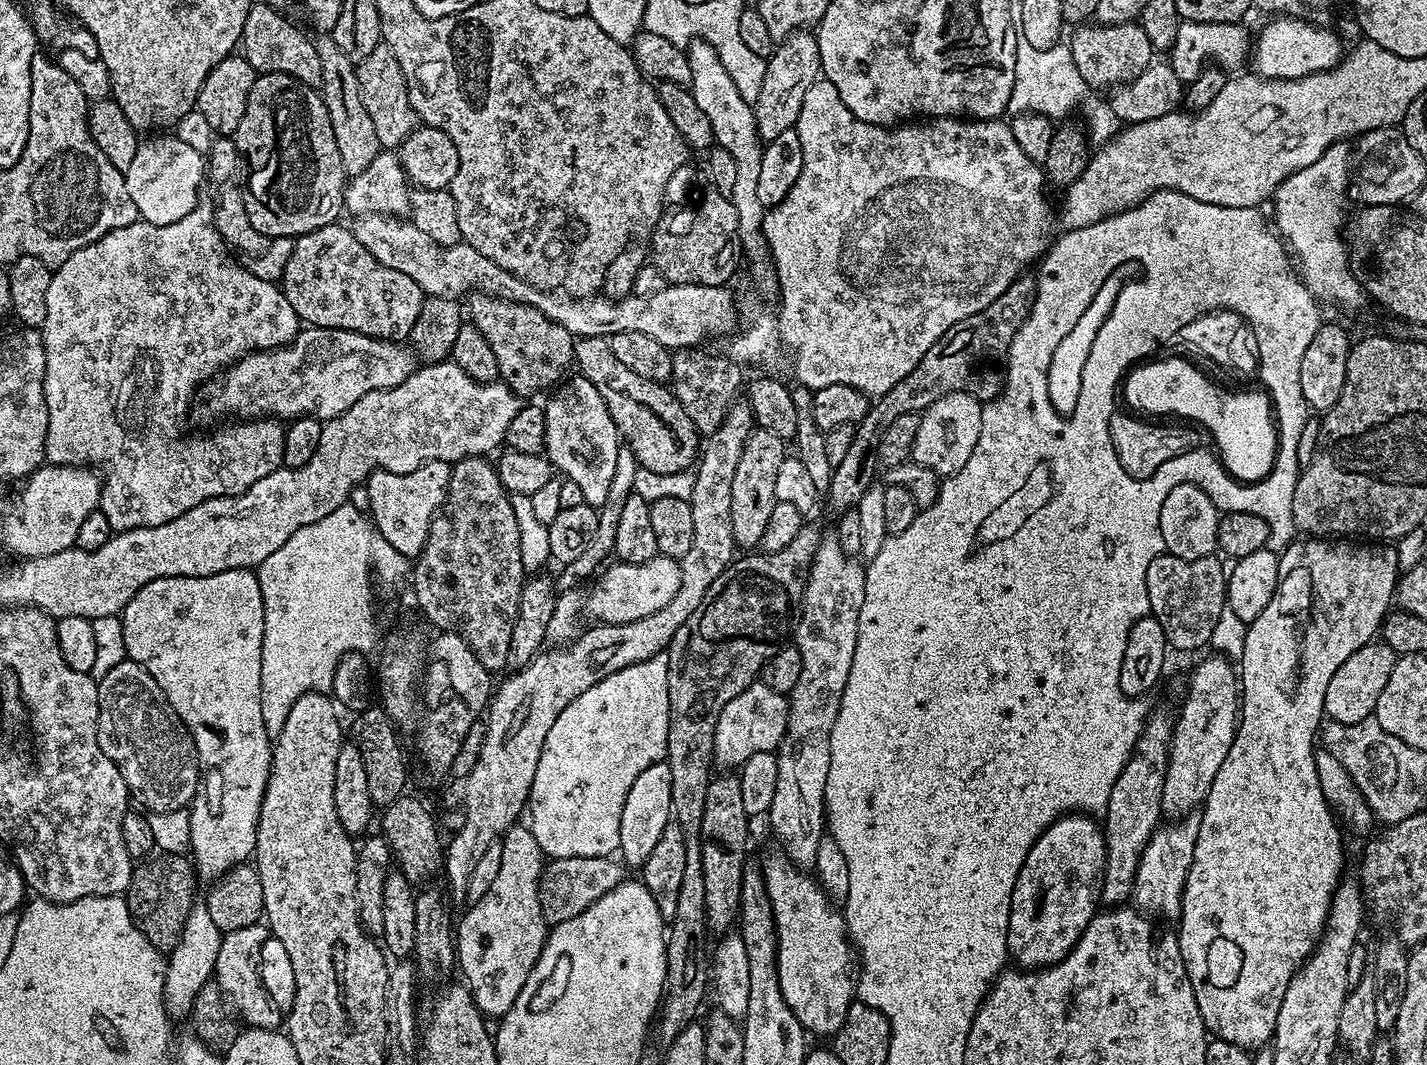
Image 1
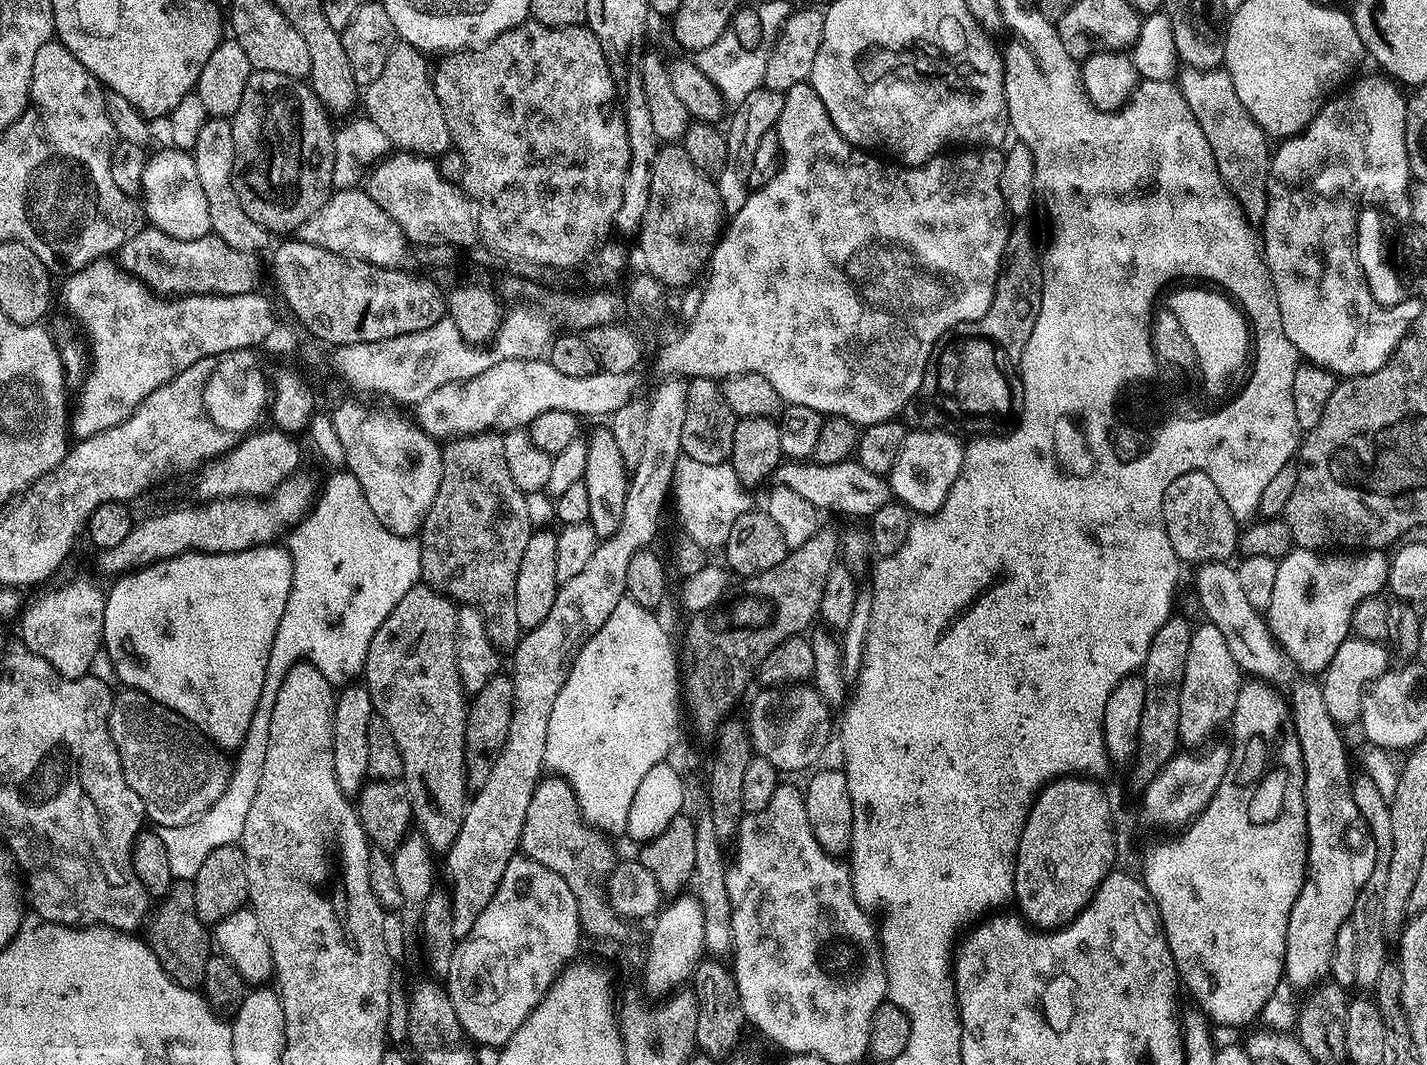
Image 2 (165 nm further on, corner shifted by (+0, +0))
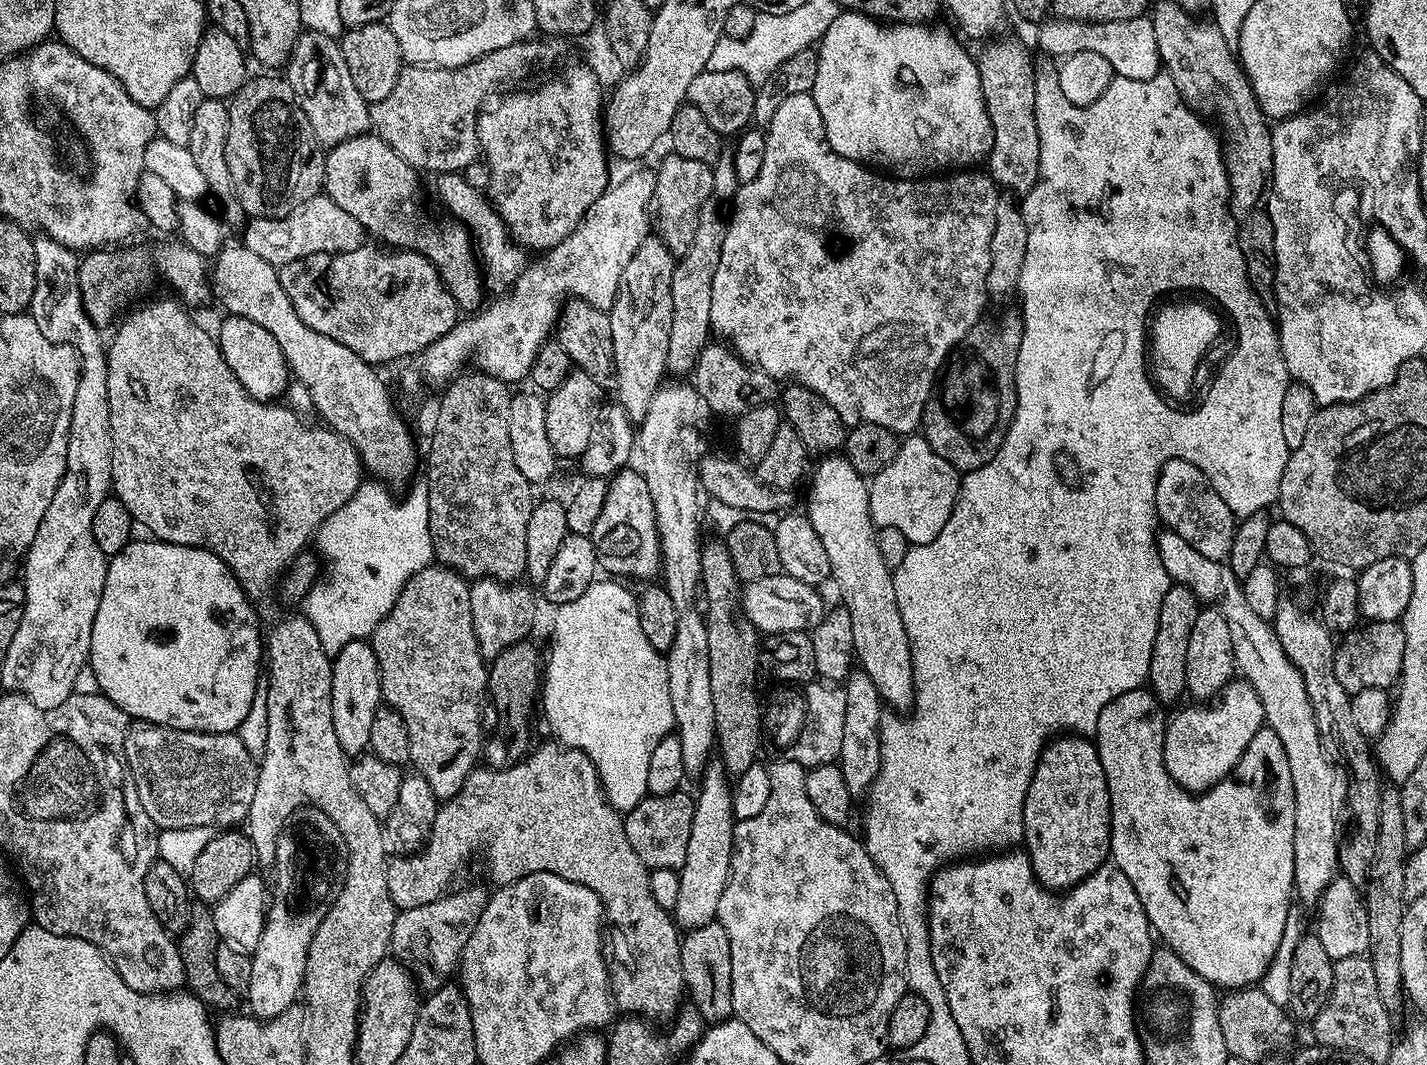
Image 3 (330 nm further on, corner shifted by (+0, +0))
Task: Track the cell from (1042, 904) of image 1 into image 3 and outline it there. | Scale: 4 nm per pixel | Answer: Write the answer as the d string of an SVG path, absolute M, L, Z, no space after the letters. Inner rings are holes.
M1061 734L1040 753L1040 760L1032 775L1032 781L1024 803L1023 847L1028 853L1028 863L1041 888L1067 890L1081 884L1103 864L1109 863L1112 851L1112 811L1108 779L1102 770L1102 762L1091 739L1075 734Z

